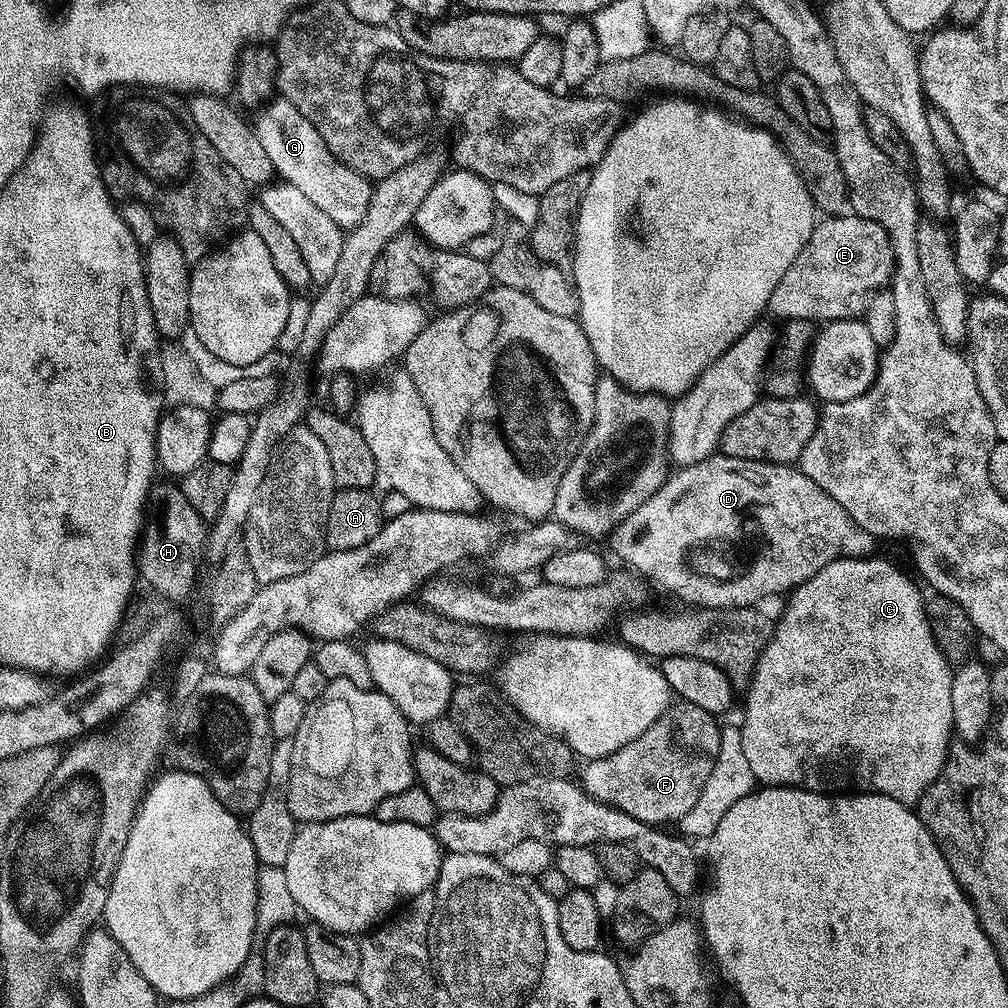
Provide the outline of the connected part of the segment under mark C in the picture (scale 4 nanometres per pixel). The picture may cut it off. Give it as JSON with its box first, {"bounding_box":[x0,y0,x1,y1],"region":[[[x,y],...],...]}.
{"bounding_box":[739,558,954,806],"region":[[[845,558],[843,560],[835,560],[830,562],[822,570],[818,570],[818,574],[814,574],[814,578],[810,578],[804,584],[799,584],[797,588],[792,589],[787,597],[788,605],[784,608],[780,620],[775,621],[774,631],[772,633],[772,641],[762,650],[762,654],[756,663],[756,669],[752,675],[752,682],[746,689],[748,695],[748,705],[744,708],[744,722],[739,725],[742,734],[742,748],[746,752],[746,758],[750,762],[750,768],[753,770],[753,778],[764,786],[783,786],[785,788],[805,788],[808,792],[822,792],[825,794],[835,793],[837,790],[859,790],[864,794],[879,794],[881,796],[889,796],[895,800],[900,800],[903,804],[909,806],[915,805],[923,796],[924,791],[934,783],[938,778],[938,774],[942,770],[942,766],[948,757],[948,749],[954,740],[954,729],[952,719],[954,718],[954,705],[951,697],[951,682],[954,673],[953,665],[950,663],[944,651],[941,650],[939,642],[936,640],[935,634],[932,633],[932,622],[928,618],[926,611],[925,597],[920,597],[920,592],[916,589],[916,584],[903,572],[900,568],[895,568],[888,560],[872,560],[873,558]]]}

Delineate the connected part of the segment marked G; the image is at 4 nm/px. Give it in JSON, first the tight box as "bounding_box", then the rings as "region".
{"bounding_box":[253,96,372,231],"region":[[[278,96],[271,99],[253,123],[275,173],[287,184],[295,186],[310,202],[329,215],[342,230],[351,231],[363,222],[372,197],[371,181],[336,161],[313,123],[292,102]]]}

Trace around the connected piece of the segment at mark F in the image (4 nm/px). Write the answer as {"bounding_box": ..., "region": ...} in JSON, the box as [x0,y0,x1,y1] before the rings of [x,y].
{"bounding_box":[586,704,721,826],"region":[[[684,704],[681,712],[672,720],[672,728],[668,722],[651,728],[642,739],[627,744],[617,750],[614,756],[604,756],[600,760],[591,761],[588,767],[588,784],[586,791],[593,800],[601,800],[614,808],[622,809],[626,814],[638,818],[653,826],[672,826],[698,802],[703,786],[710,776],[715,764],[715,756],[719,752],[721,725],[716,725],[717,717],[713,713],[694,704]]]}

